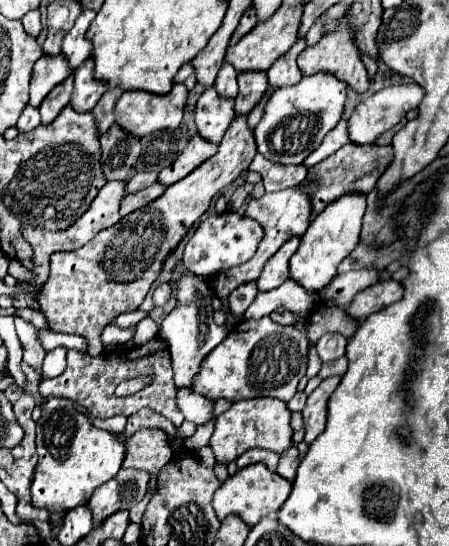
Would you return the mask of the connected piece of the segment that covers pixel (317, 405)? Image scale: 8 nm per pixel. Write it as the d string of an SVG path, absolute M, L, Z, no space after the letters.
M342 376L324 378L322 384L308 396L308 402L302 410L304 426L306 426L306 436L304 436L306 444L314 442L324 432L326 416L328 416L328 400L340 382L342 382Z

